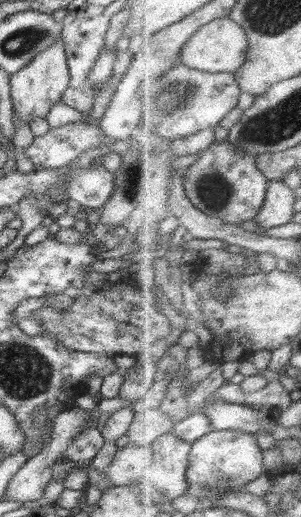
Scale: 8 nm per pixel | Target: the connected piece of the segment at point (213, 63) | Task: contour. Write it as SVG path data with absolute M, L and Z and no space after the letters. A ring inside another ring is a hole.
M226 16L202 26L184 46L181 61L192 68L206 70L206 72L235 73L247 63L249 51L247 30L240 22L236 22L231 16Z

